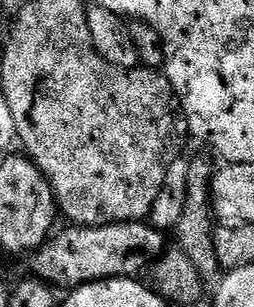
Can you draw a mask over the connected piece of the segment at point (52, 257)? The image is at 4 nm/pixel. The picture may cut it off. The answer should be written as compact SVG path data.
M126 221L119 224L107 225L85 225L82 227L67 227L64 233L56 232L48 240L46 245L34 250L30 254L31 269L36 278L46 279L52 286L71 285L78 287L81 285L91 285L95 281L124 280L137 276L141 271L146 272L151 265L155 264L166 252L166 234L156 228L153 224L145 221Z

